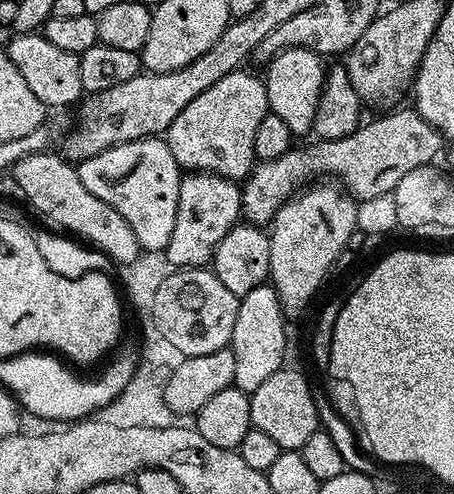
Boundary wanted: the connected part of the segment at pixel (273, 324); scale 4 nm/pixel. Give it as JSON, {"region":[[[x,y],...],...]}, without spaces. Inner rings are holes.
{"region":[[[262,285],[240,296],[235,317],[235,329],[231,350],[235,357],[233,386],[251,393],[271,377],[271,373],[282,370],[285,359],[285,322],[287,316],[281,310],[277,291],[271,285]]]}

